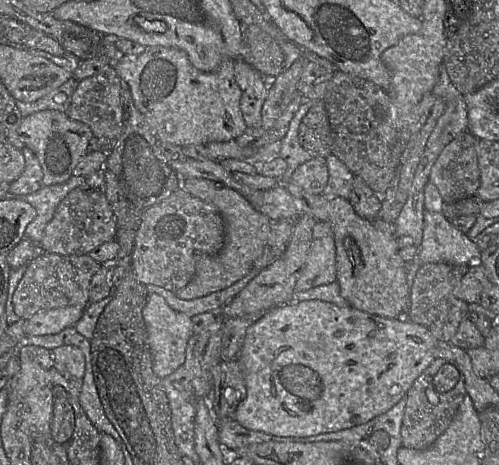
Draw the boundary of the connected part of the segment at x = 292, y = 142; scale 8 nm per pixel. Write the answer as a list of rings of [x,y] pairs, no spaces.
[[[304,99],[298,111],[293,116],[289,123],[286,135],[281,139],[281,150],[279,157],[287,162],[287,171],[284,177],[280,180],[289,181],[292,173],[303,163],[314,158],[312,154],[306,151],[299,143],[299,126],[302,119],[305,117],[311,106],[313,100]]]

